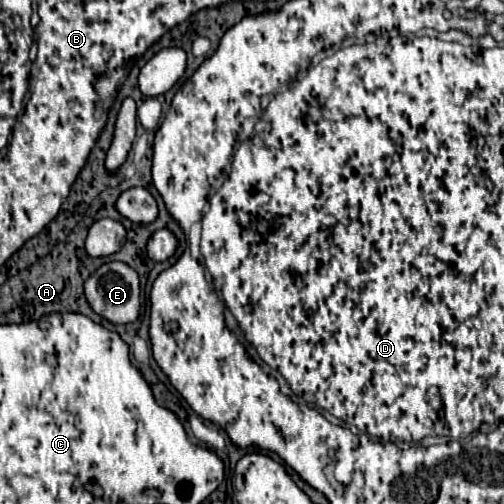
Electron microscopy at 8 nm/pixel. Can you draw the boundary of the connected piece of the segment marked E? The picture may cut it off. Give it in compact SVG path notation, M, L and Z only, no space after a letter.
M108 261L102 267L98 267L94 271L94 275L88 277L88 281L84 283L84 295L86 295L86 301L90 303L92 311L98 313L100 317L108 319L110 323L126 325L126 323L134 323L138 319L140 279L138 279L138 273L122 261Z

